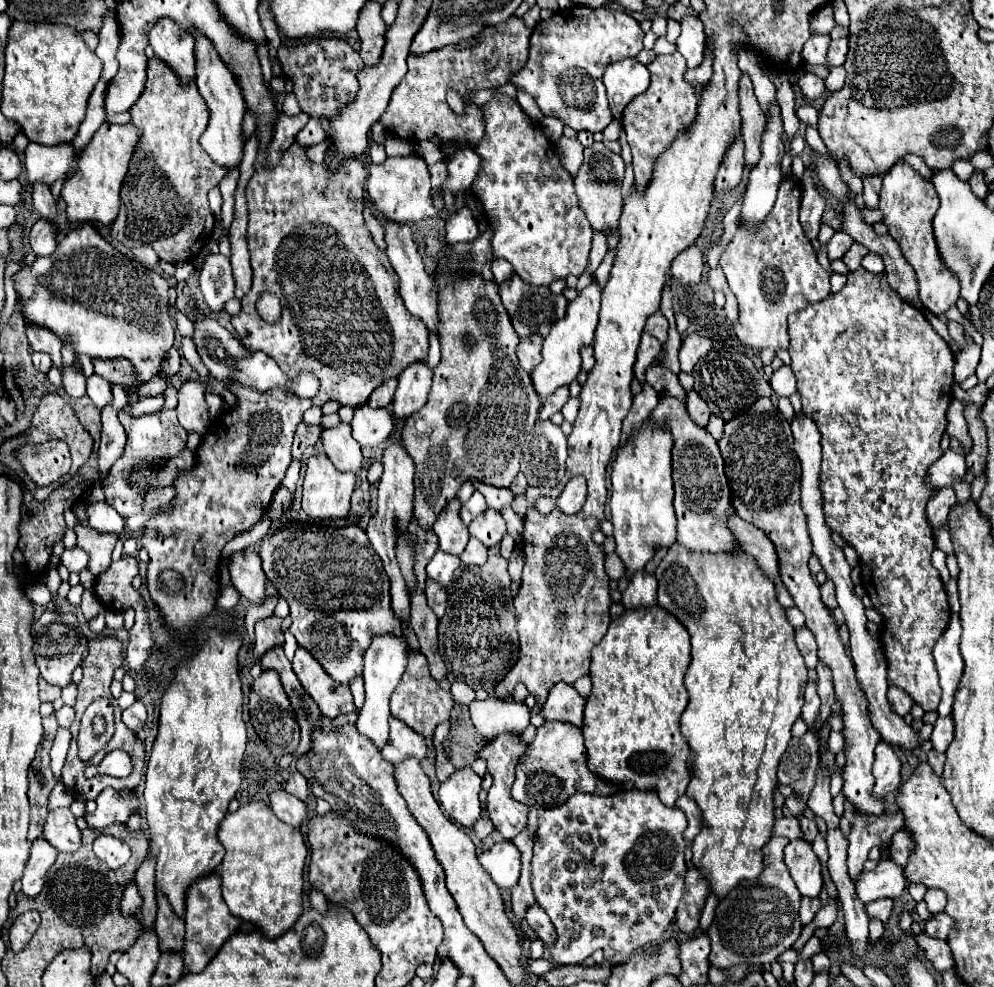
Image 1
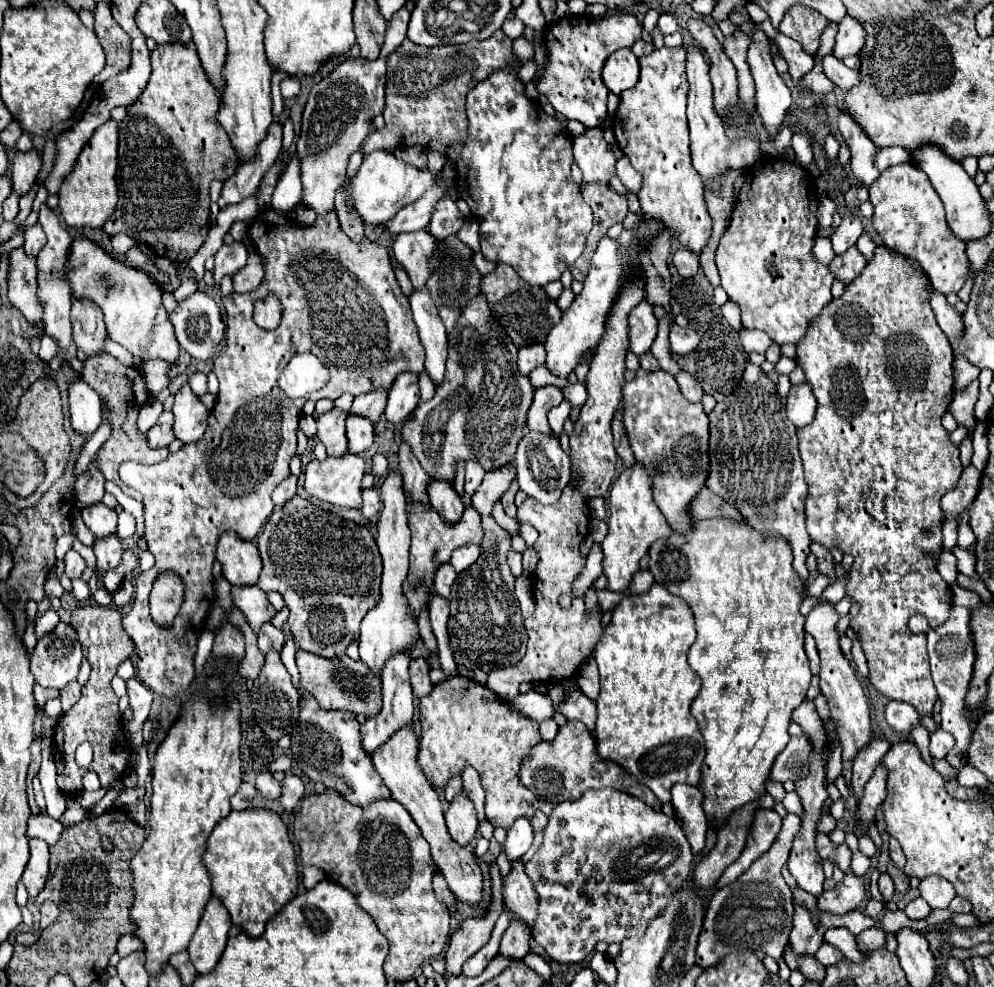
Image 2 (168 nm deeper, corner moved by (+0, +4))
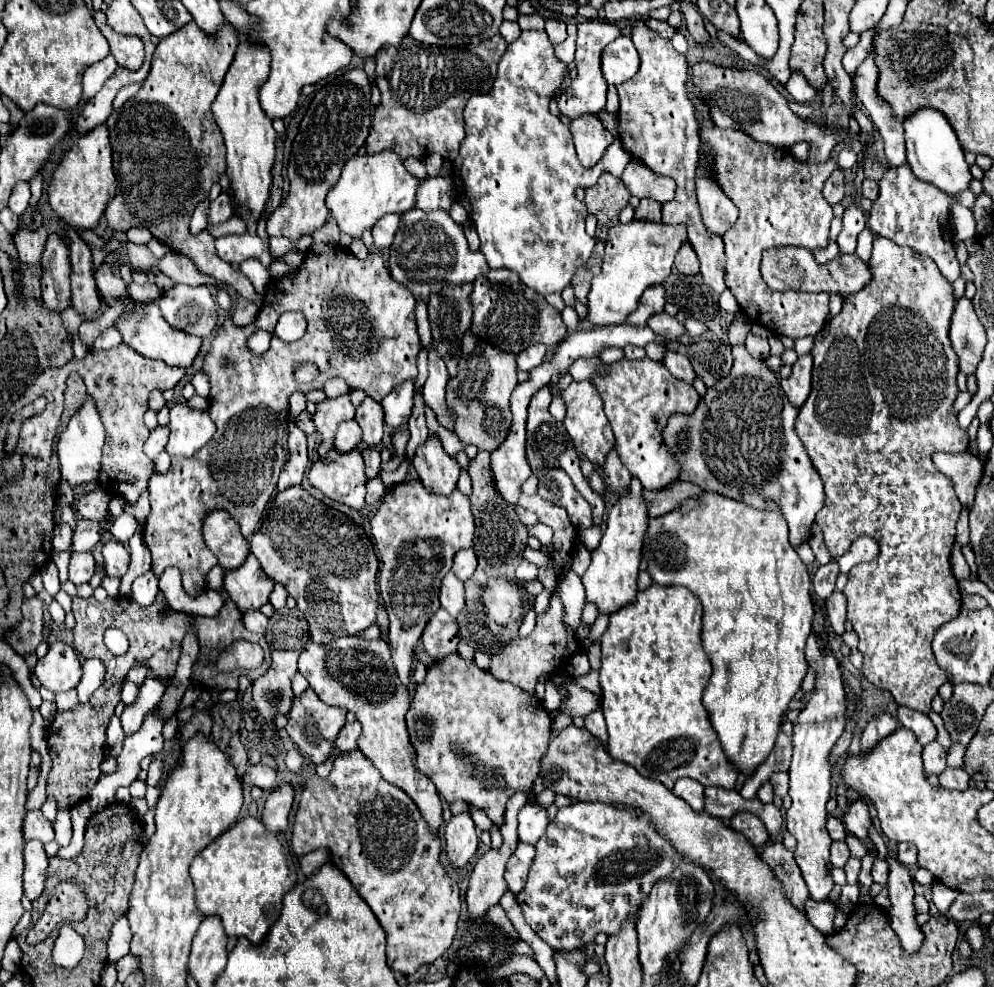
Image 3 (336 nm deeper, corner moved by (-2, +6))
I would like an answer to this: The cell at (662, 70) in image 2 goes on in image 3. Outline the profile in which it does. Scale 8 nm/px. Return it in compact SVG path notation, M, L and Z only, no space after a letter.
M637 22L633 26L631 38L639 52L641 68L635 78L617 86L621 100L619 140L635 160L649 166L655 174L671 176L677 182L677 198L661 206L663 224L683 224L687 228L687 240L699 256L705 284L721 294L727 288L723 268L723 240L719 234L707 234L695 196L695 162L701 138L699 124L695 120L695 108L687 92L687 58L685 54L679 54L669 40L651 34L651 30L643 22Z

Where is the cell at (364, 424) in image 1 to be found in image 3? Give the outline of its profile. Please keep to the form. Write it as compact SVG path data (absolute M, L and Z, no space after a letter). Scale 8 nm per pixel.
M347 420L339 426L337 438L335 438L335 448L341 452L351 452L361 444L361 426L355 420Z

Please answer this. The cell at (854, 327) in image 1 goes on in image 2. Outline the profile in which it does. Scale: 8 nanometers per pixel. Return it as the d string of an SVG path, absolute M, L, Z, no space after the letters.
M877 246L875 256L869 260L865 270L853 284L849 284L843 292L841 298L831 300L819 314L817 320L813 320L813 326L809 328L807 336L797 344L797 362L805 370L805 378L813 386L813 394L817 398L817 410L813 424L799 428L797 438L799 438L799 452L803 458L805 466L805 478L809 484L809 496L805 502L805 516L807 516L807 530L811 534L811 540L821 544L823 548L839 548L843 554L851 554L855 558L847 580L845 596L851 598L853 604L859 604L859 614L851 620L849 628L853 628L859 636L861 648L867 656L867 666L869 666L869 682L885 694L889 700L901 700L911 706L921 716L931 716L933 704L937 700L937 690L931 680L931 670L929 670L929 656L925 648L925 634L913 634L907 626L909 618L913 614L923 614L929 622L931 628L941 626L949 618L953 594L949 584L939 576L937 572L937 556L943 550L943 510L941 510L941 496L949 490L955 488L963 466L959 460L959 448L949 440L949 432L941 426L941 416L947 410L947 406L953 400L953 350L947 344L945 334L937 328L935 314L929 306L929 292L931 284L929 278L925 276L921 264L917 264L913 258L905 258L899 252L887 248L887 246Z

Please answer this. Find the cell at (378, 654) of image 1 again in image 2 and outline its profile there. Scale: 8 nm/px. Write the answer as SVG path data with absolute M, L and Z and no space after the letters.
M389 472L381 484L381 498L383 510L377 522L377 546L383 556L383 576L381 576L381 598L375 608L371 608L363 622L361 622L361 636L359 636L359 654L361 660L377 674L385 660L399 650L413 648L419 640L417 622L413 620L411 608L401 592L401 584L407 576L409 568L409 526L407 526L407 512L405 512L405 494L403 494L403 480L399 472Z

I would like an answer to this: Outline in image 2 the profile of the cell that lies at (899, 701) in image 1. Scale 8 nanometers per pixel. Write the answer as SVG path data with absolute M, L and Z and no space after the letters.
M889 702L887 704L887 722L897 732L911 732L915 726L921 726L921 716L911 704L905 702Z

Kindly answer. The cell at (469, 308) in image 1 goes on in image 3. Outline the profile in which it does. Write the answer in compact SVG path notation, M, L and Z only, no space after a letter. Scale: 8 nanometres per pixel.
M469 328L461 338L459 372L447 382L447 408L455 414L453 432L459 434L459 440L465 446L473 444L479 450L493 452L503 444L503 438L507 438L513 422L509 406L517 384L515 354L499 350Z

